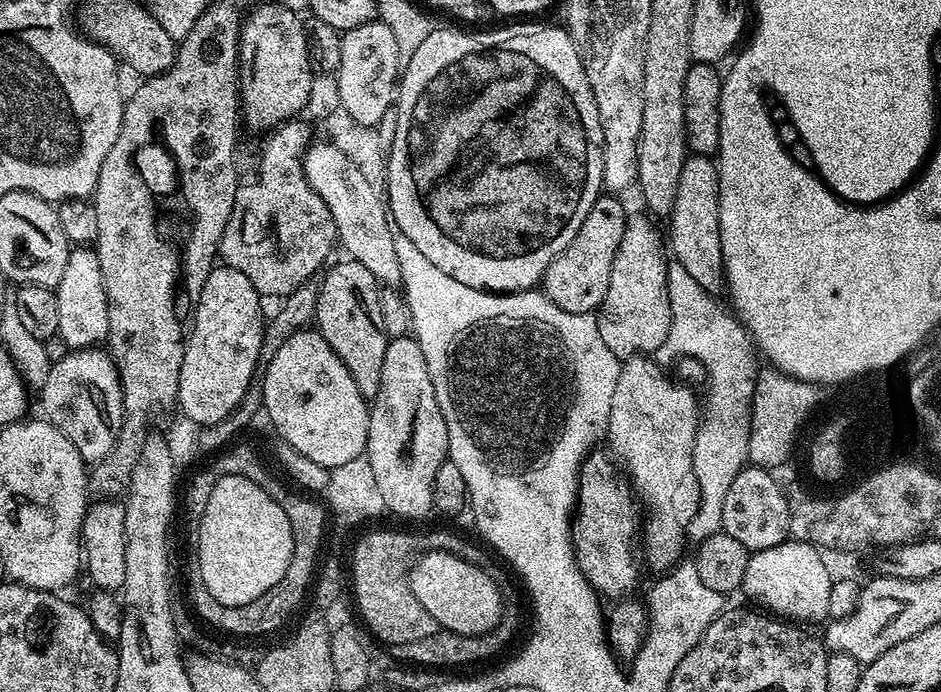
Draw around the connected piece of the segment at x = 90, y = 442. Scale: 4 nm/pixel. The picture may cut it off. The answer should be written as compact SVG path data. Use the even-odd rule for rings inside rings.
M103 347L78 348L69 351L66 358L51 361L46 384L38 391L38 397L40 397L41 406L44 407L43 419L48 420L58 430L62 430L62 434L66 434L70 442L74 442L85 465L99 464L116 449L116 443L123 428L123 390L115 362Z

